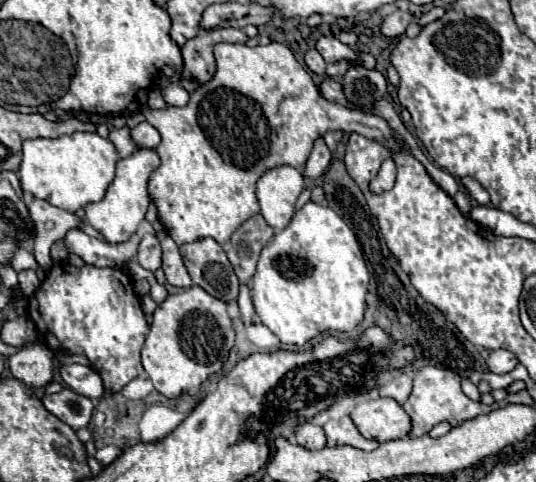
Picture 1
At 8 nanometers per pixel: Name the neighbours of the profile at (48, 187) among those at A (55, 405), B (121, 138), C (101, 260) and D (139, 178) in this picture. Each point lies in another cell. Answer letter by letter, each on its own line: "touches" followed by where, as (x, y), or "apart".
A: apart
B: touches (114, 146)
C: apart
D: touches (107, 186)

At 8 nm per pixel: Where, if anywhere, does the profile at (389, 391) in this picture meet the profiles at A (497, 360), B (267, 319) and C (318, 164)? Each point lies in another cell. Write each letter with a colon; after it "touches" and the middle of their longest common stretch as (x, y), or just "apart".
A: apart
B: apart
C: apart

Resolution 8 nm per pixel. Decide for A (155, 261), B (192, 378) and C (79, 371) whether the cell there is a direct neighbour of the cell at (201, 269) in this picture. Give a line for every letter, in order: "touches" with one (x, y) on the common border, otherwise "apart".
A: apart
B: touches (211, 295)
C: apart

